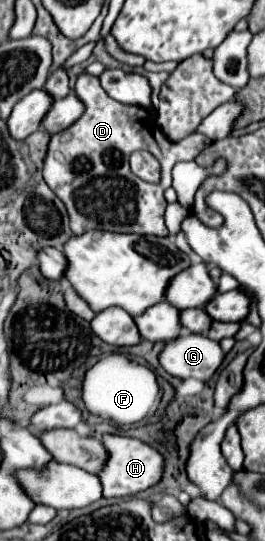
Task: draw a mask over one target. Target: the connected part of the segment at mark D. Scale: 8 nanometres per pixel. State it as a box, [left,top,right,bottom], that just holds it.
[44,73,212,237]

